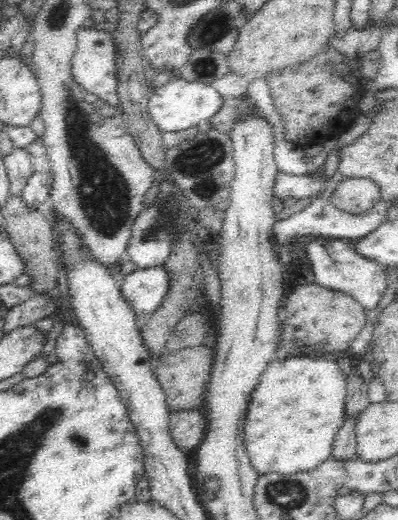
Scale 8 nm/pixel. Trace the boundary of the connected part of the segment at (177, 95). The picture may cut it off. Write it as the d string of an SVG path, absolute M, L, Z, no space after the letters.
M181 77L173 78L166 85L156 88L152 92L147 113L162 133L165 131L182 131L182 129L199 126L210 121L211 117L216 115L220 109L224 99L211 84L184 81Z

